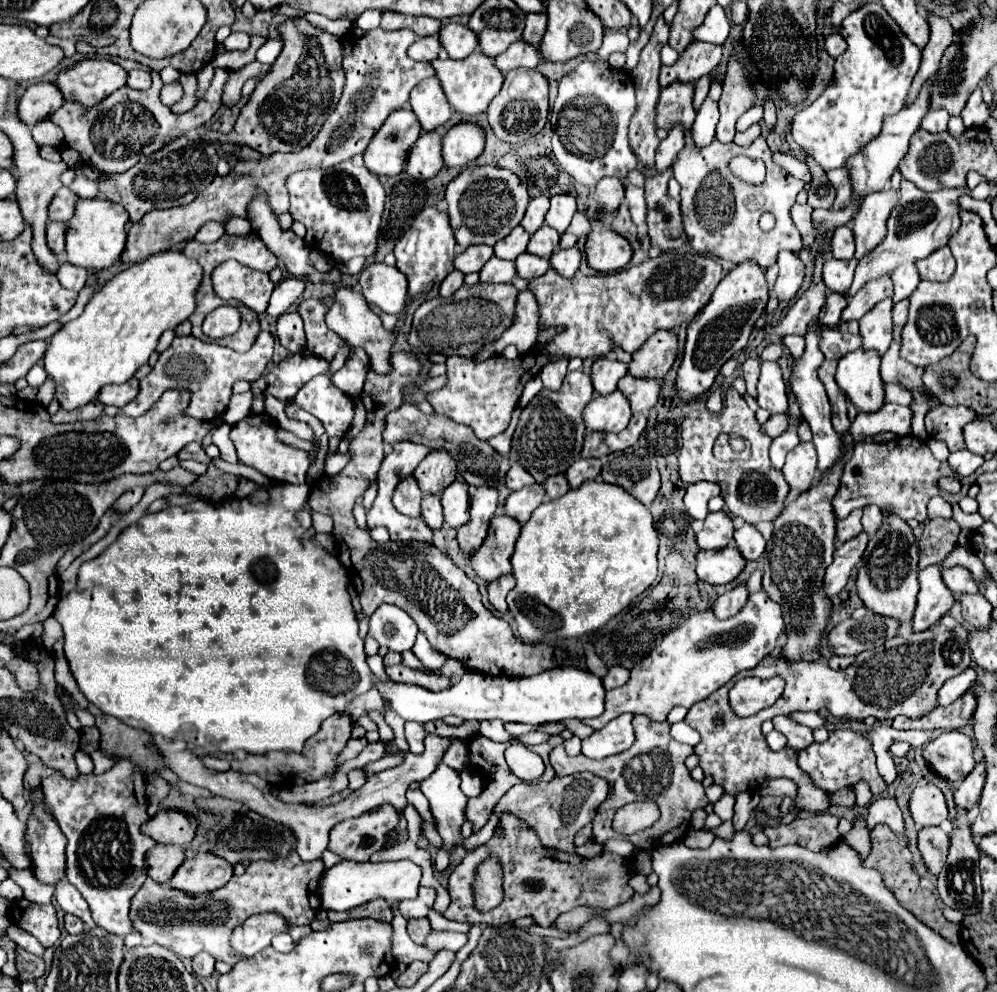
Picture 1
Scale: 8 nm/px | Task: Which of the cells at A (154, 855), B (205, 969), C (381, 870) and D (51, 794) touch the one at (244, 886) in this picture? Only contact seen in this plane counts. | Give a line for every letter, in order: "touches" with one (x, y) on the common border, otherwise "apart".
A: touches (157, 882)
B: touches (205, 952)
C: touches (317, 889)
D: touches (130, 905)

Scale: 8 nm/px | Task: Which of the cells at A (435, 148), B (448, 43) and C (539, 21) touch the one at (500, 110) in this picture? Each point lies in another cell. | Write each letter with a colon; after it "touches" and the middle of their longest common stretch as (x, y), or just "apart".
A: apart
B: apart
C: apart

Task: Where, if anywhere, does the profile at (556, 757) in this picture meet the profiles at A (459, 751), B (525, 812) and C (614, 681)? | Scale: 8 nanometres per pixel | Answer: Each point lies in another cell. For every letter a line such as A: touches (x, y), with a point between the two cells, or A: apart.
A: apart
B: touches (596, 775)
C: apart

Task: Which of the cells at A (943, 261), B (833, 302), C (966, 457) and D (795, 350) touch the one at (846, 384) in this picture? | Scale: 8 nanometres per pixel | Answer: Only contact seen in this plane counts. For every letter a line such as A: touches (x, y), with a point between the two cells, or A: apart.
A: apart
B: apart
C: apart
D: apart

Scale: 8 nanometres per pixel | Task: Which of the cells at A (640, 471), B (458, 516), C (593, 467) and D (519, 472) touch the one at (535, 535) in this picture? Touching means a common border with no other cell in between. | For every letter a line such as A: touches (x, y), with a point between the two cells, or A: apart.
A: touches (625, 490)
B: apart
C: touches (583, 482)
D: apart

